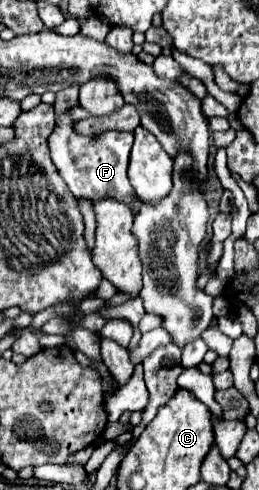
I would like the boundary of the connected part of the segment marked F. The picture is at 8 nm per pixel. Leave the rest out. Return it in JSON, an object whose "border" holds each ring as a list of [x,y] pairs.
{"border":[[[65,112],[57,118],[53,134],[49,136],[49,150],[53,164],[57,166],[59,174],[63,176],[65,184],[73,192],[73,196],[79,200],[103,200],[113,198],[117,202],[123,202],[131,206],[133,202],[141,202],[141,198],[135,194],[129,178],[127,178],[127,166],[129,166],[129,152],[133,146],[133,134],[131,132],[103,132],[95,136],[83,136],[75,132],[75,120]]]}

